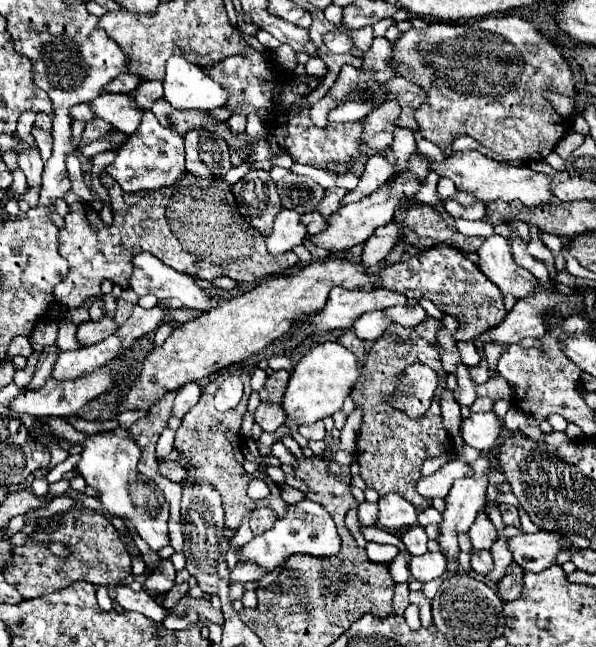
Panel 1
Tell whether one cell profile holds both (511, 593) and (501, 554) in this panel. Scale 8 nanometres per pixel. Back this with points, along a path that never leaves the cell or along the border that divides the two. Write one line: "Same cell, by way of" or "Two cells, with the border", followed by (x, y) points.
Two cells, with the border (498, 583), (503, 579), (503, 574), (506, 574), (506, 569), (508, 568), (508, 565), (510, 565), (510, 563), (513, 562)

